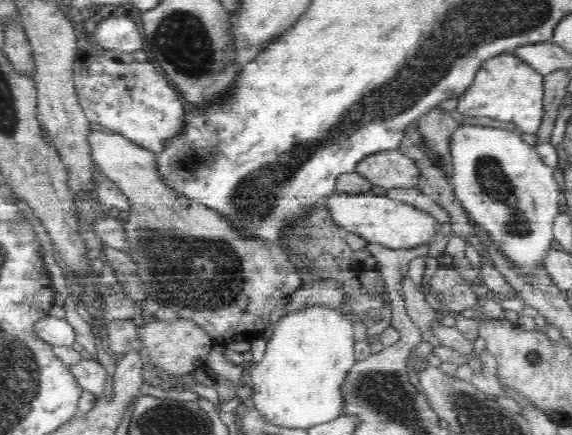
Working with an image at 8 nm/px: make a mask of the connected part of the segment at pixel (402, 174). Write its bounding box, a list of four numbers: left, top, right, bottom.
[356,151,419,190]

